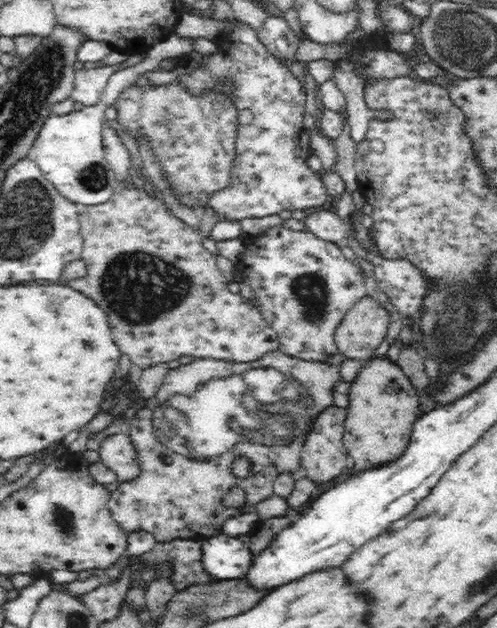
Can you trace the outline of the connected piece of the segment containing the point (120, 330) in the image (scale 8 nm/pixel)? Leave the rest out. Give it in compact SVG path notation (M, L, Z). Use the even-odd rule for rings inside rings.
M124 187L114 192L106 203L81 207L79 220L81 225L80 235L82 236L83 244L80 258L86 264L85 276L82 276L80 279L68 280L67 282L60 278L55 282L44 281L44 283L55 283L60 286L67 286L76 291L81 291L86 296L90 296L92 300L95 300L96 304L108 315L108 320L110 320L112 326L112 332L115 335L116 344L119 345L121 353L128 356L134 365L138 365L138 367L141 368L152 367L158 363L170 363L170 361L180 359L182 355L238 363L254 362L260 359L262 355L279 349L277 333L267 326L262 315L253 307L253 304L242 296L230 292L227 280L223 276L223 273L220 272L220 269L218 269L216 257L214 257L208 249L204 248L204 245L202 245L202 238L200 234L198 234L198 231L196 231L194 227L190 227L190 225L178 219L178 217L162 203L162 200L163 198L158 199L158 197L155 197L153 192L149 193L144 189L135 187Z

